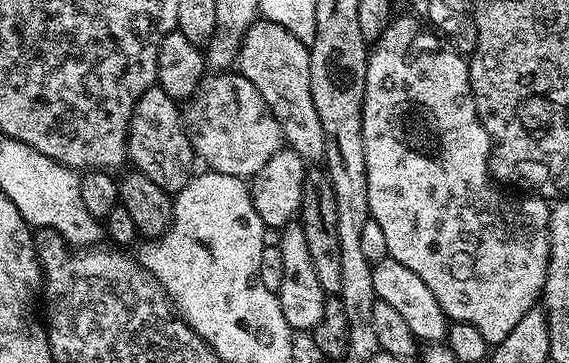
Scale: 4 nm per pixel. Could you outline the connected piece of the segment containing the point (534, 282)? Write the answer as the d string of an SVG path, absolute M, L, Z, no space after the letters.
M396 16L391 24L383 30L378 41L370 46L367 55L367 70L365 71L365 99L363 100L363 114L361 115L361 139L365 147L365 175L367 176L367 190L369 191L370 220L381 227L385 234L385 247L388 258L401 263L437 299L441 311L452 322L460 321L472 325L485 337L488 346L499 345L521 323L523 316L530 309L536 308L537 302L543 296L543 284L547 278L547 264L551 254L551 240L547 228L551 222L551 209L542 197L534 195L516 195L514 192L502 193L500 186L491 176L491 158L493 146L491 137L480 123L475 110L475 97L471 94L471 80L469 79L468 58L454 48L422 49L415 42L415 28L421 24L420 18Z

